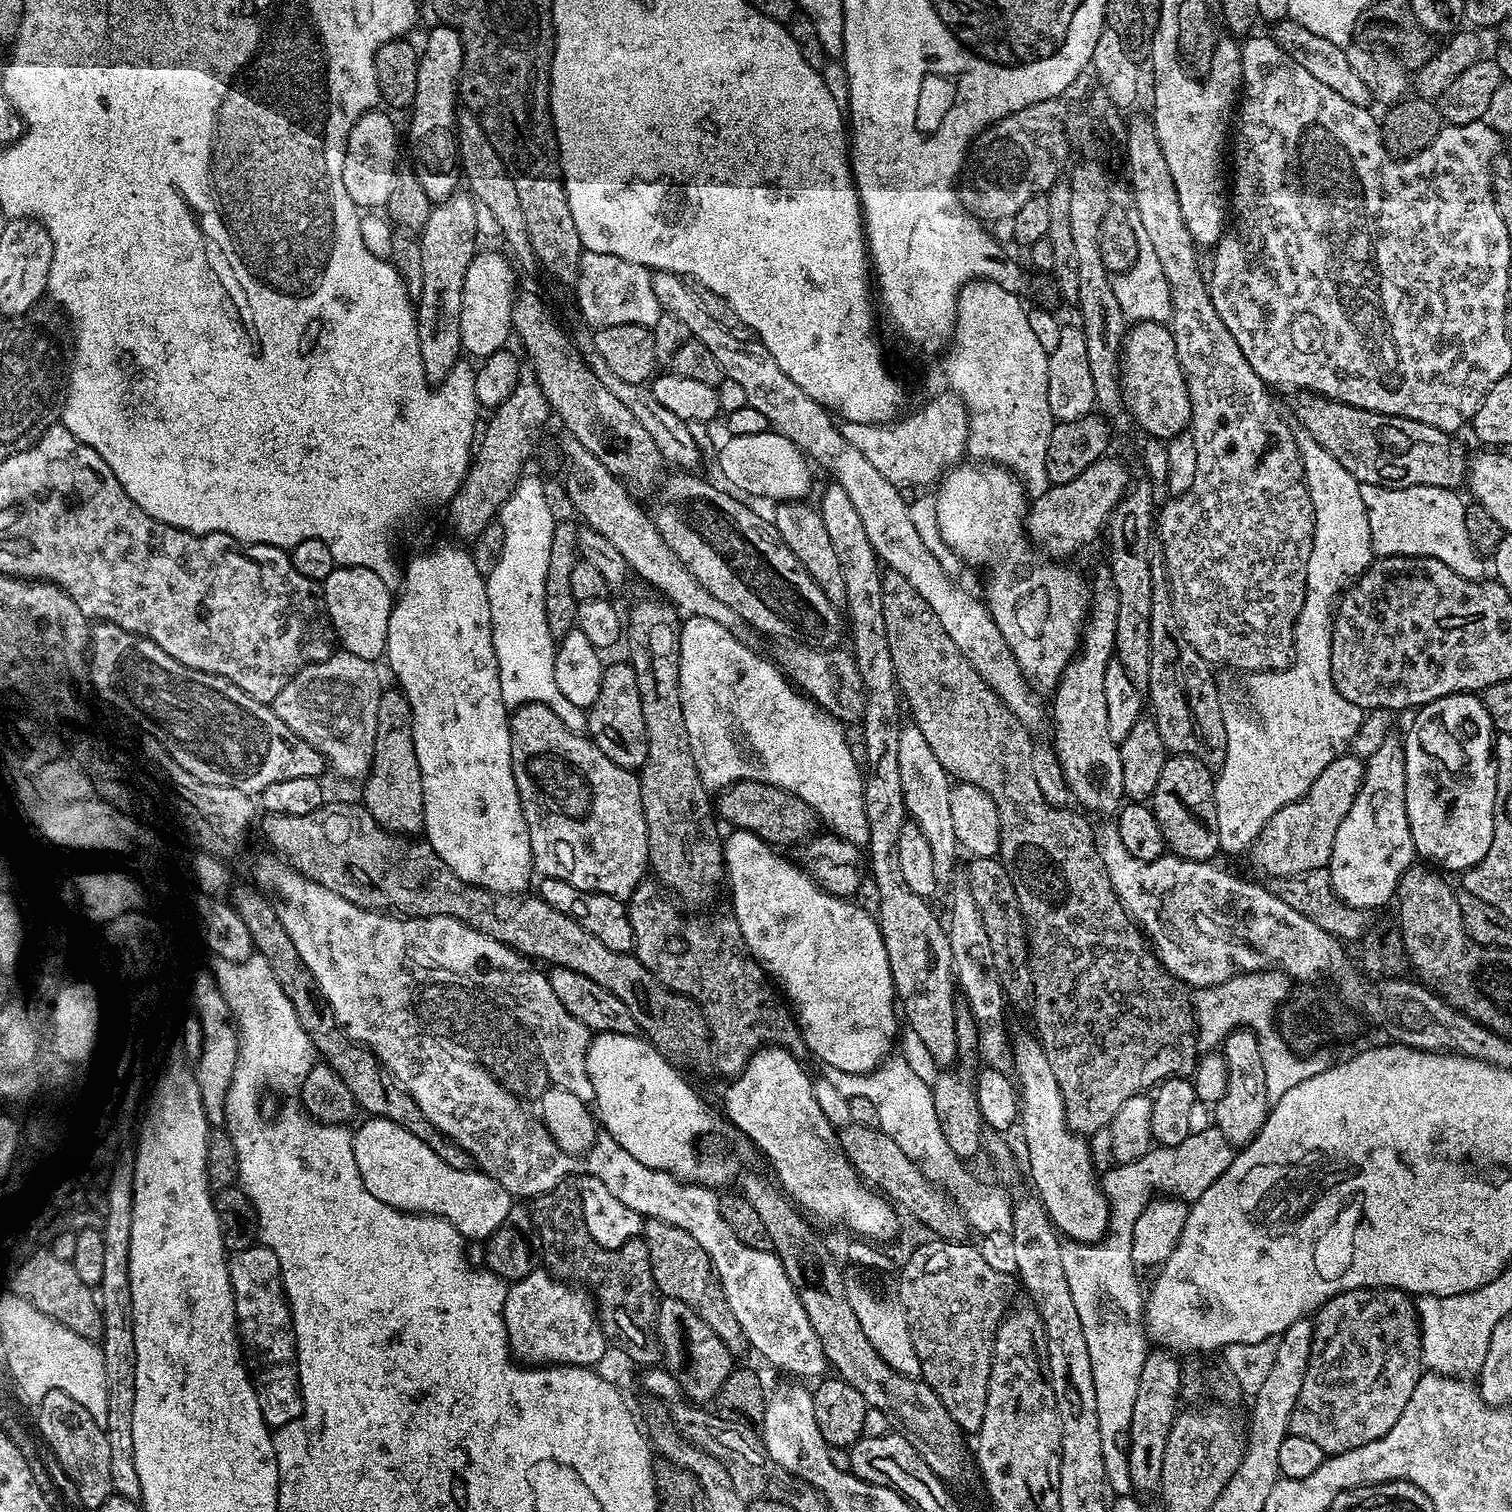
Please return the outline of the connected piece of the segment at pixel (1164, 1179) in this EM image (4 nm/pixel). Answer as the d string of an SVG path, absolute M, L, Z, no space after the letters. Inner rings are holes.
M1209 1126L1201 1130L1193 1131L1192 1135L1186 1138L1186 1142L1182 1142L1178 1146L1170 1146L1162 1148L1153 1146L1142 1158L1138 1158L1129 1164L1116 1164L1108 1173L1099 1177L1100 1187L1104 1190L1104 1197L1108 1200L1108 1230L1104 1233L1102 1239L1097 1240L1095 1244L1081 1244L1079 1242L1068 1242L1064 1244L1062 1250L1062 1270L1066 1270L1066 1283L1070 1285L1070 1294L1074 1297L1074 1307L1078 1310L1078 1319L1082 1322L1082 1334L1086 1334L1086 1346L1090 1350L1090 1370L1094 1374L1094 1394L1098 1398L1098 1434L1102 1434L1102 1462L1104 1463L1104 1478L1106 1488L1113 1497L1133 1495L1134 1489L1131 1484L1129 1463L1127 1461L1128 1449L1126 1447L1126 1433L1131 1422L1131 1414L1134 1409L1134 1398L1137 1397L1138 1380L1141 1377L1143 1363L1150 1351L1150 1337L1144 1326L1144 1301L1145 1293L1140 1292L1140 1280L1137 1269L1130 1266L1132 1255L1130 1254L1130 1246L1132 1245L1132 1231L1134 1230L1134 1222L1138 1218L1138 1214L1142 1214L1142 1210L1148 1205L1149 1200L1153 1199L1154 1192L1152 1188L1157 1188L1157 1193L1167 1194L1177 1200L1191 1202L1197 1200L1202 1194L1206 1194L1206 1190L1210 1190L1210 1186L1214 1186L1214 1182L1220 1177L1224 1171L1230 1166L1234 1155L1233 1145L1228 1143L1224 1135L1220 1133L1219 1128Z

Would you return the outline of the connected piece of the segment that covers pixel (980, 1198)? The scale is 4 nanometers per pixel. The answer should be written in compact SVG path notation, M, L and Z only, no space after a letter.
M889 1058L884 1061L880 1067L872 1072L863 1074L852 1074L847 1077L847 1087L850 1089L852 1096L865 1096L870 1098L870 1102L874 1102L874 1110L878 1110L878 1118L876 1124L879 1131L886 1133L890 1138L894 1138L894 1142L898 1142L902 1154L906 1154L906 1158L910 1158L918 1166L918 1170L922 1170L922 1174L926 1174L926 1178L932 1181L938 1188L943 1188L956 1205L962 1210L962 1214L968 1219L969 1229L981 1232L984 1236L996 1236L999 1232L1004 1234L1012 1231L1012 1204L1000 1192L995 1192L990 1185L984 1180L979 1180L972 1172L967 1172L965 1165L954 1154L954 1150L950 1150L950 1145L946 1143L946 1137L942 1135L942 1126L938 1126L938 1114L934 1114L934 1098L932 1097L932 1084L924 1081L910 1065L904 1060L895 1060Z

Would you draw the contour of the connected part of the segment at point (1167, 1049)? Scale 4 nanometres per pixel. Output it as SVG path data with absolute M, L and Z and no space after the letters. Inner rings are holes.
M891 570L885 571L880 577L880 585L882 585L882 614L886 622L886 638L890 646L890 658L894 664L899 695L902 698L904 696L908 702L909 710L912 711L911 723L916 724L918 730L922 730L926 742L930 742L930 750L934 750L934 758L938 758L938 762L942 762L942 766L949 777L956 782L978 786L986 794L990 794L990 798L998 810L998 818L1000 819L998 859L1003 864L1006 874L1010 874L1014 894L1018 898L1018 906L1024 915L1024 925L1028 927L1028 951L1032 966L1030 1007L1032 1007L1032 1016L1036 1019L1034 1032L1040 1045L1044 1047L1044 1053L1050 1062L1050 1070L1054 1070L1054 1078L1058 1078L1058 1090L1062 1094L1066 1122L1074 1132L1079 1132L1085 1138L1091 1137L1091 1132L1096 1132L1099 1128L1107 1129L1109 1127L1114 1114L1122 1106L1122 1102L1126 1102L1126 1098L1141 1095L1145 1090L1159 1084L1163 1078L1171 1074L1181 1073L1184 1070L1182 1068L1186 1064L1190 1044L1192 1048L1196 1040L1191 989L1189 985L1172 975L1160 963L1160 957L1146 943L1143 931L1137 927L1126 909L1121 906L1120 899L1113 892L1110 878L1100 860L1100 850L1096 846L1094 828L1091 828L1079 816L1079 814L1081 815L1079 811L1076 811L1077 813L1071 812L1071 807L1057 807L1057 805L1046 802L1046 798L1042 798L1042 790L1038 790L1038 781L1034 778L1031 761L1034 747L1033 733L1000 701L998 694L994 694L994 690L990 690L990 686L974 670L974 666L970 666L970 662L962 654L962 650L958 650L958 646L954 646L954 642L950 642L950 634L946 634L946 630L942 630L942 622L938 622L938 614L934 614L934 610L930 610L930 606L926 606L926 598L922 598L922 594L918 594L918 590L914 590L914 586L910 586L910 582L906 582L906 578L902 578L902 574Z

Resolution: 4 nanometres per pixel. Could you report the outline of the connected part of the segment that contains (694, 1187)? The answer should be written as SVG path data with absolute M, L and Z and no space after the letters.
M642 1162L626 1164L626 1168L632 1168L632 1172L624 1172L632 1180L628 1180L622 1202L645 1217L686 1230L704 1247L749 1345L757 1348L774 1367L793 1372L793 1377L823 1377L826 1361L822 1342L814 1334L814 1326L810 1326L810 1318L782 1262L775 1251L754 1250L734 1234L722 1216L717 1189L699 1182L688 1183L670 1172L647 1168Z

